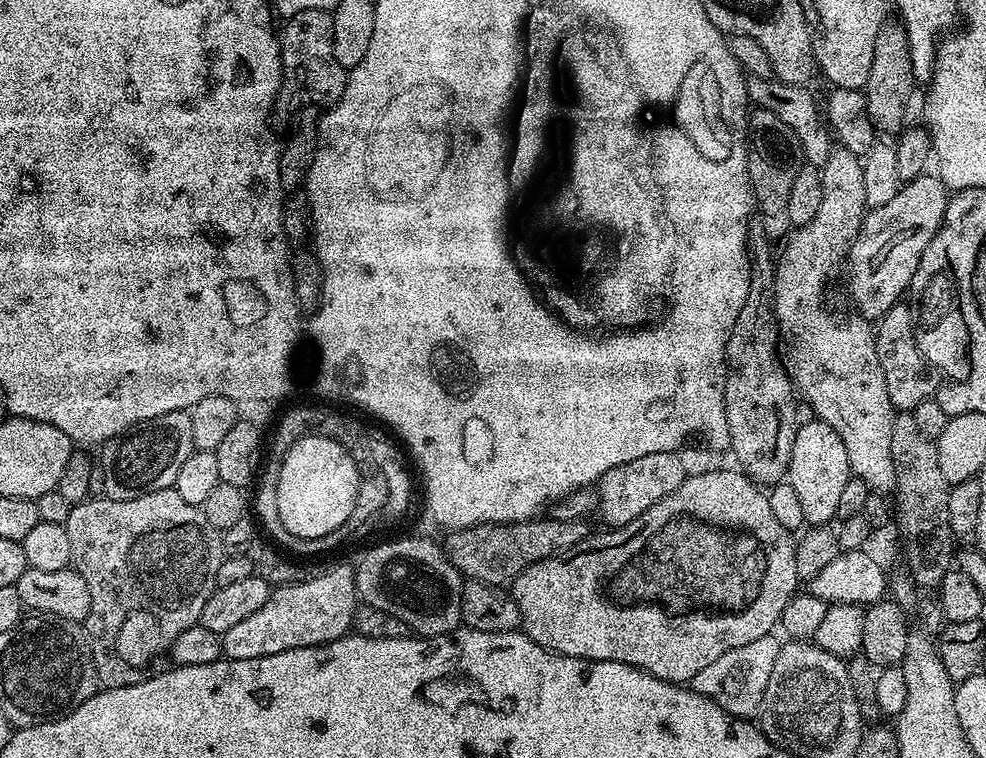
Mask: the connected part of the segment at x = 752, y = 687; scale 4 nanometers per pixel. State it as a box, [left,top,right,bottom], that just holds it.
[690,634,781,718]

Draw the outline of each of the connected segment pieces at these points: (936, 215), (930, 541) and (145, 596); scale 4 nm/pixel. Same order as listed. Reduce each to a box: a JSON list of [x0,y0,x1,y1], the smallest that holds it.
[[846,174,950,318],[892,412,954,589],[63,487,224,688]]

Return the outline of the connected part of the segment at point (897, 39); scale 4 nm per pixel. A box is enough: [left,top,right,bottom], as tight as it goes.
[862,22,918,134]

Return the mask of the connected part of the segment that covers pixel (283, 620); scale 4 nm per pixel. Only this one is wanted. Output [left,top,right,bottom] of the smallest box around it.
[220,567,358,660]

